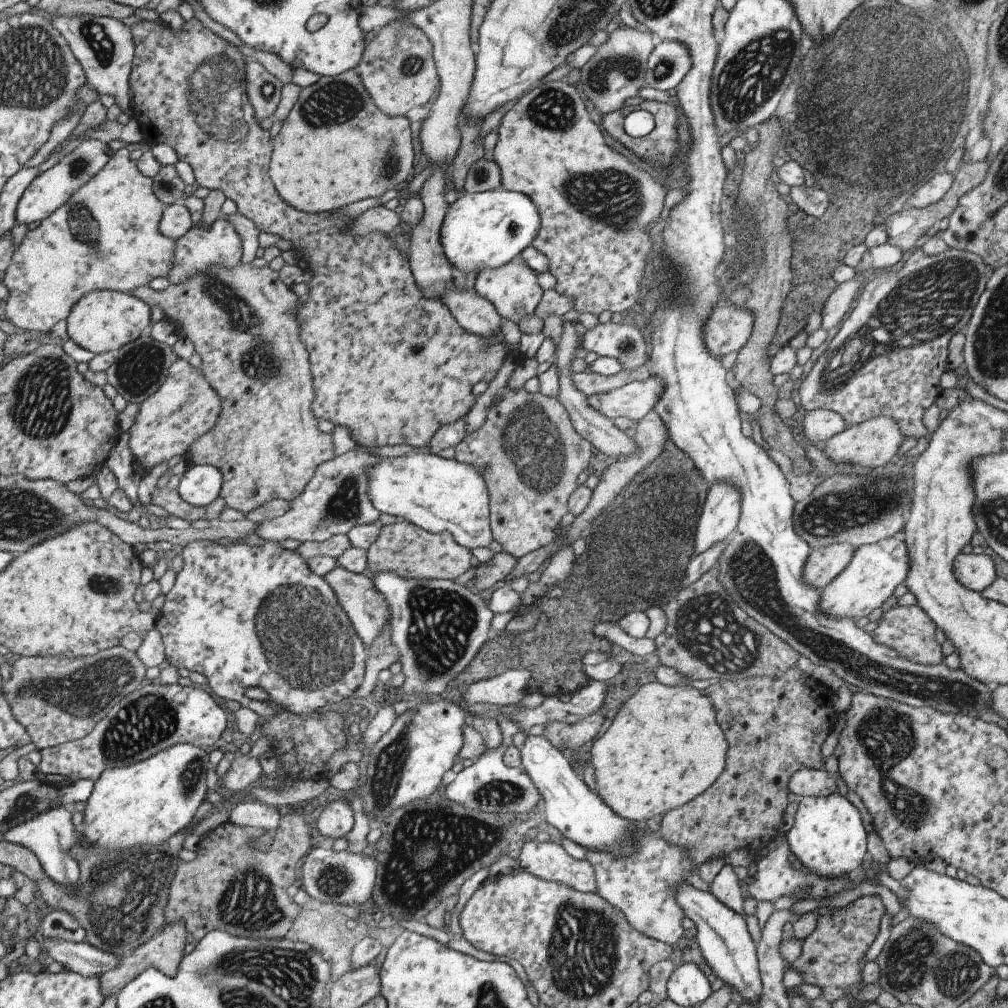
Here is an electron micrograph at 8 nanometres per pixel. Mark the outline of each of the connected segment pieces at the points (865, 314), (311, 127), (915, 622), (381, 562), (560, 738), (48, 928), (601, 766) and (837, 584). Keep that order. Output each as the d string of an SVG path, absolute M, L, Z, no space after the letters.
M948 247L944 252L933 256L928 256L923 253L922 250L919 250L914 252L913 255L904 262L900 270L885 271L882 274L877 273L874 279L864 286L864 290L859 292L860 294L858 294L856 300L854 300L850 314L842 320L842 326L840 326L837 334L832 338L832 341L828 344L823 354L816 360L806 378L804 378L804 382L802 382L798 392L801 406L803 406L804 410L807 412L814 409L828 409L835 413L840 413L841 416L846 419L845 422L848 426L857 425L858 423L876 417L888 417L896 421L904 439L906 436L914 436L914 438L926 436L928 430L922 421L922 416L924 416L924 410L932 406L932 403L935 402L934 400L941 394L940 376L942 376L950 366L948 362L948 343L956 332L964 331L980 295L984 292L990 273L991 269L988 268L988 265L982 260L981 256L979 257L977 254L964 249L952 247Z
M356 69L320 79L304 87L280 131L273 138L269 175L284 202L298 211L322 214L364 198L376 198L409 182L414 166L411 121L406 115L382 112L369 95Z
M897 605L882 613L871 635L874 642L895 650L910 662L936 666L940 665L946 657L941 652L941 645L936 642L934 632L936 632L935 622L923 608L920 608L920 605Z
M404 519L382 526L378 540L367 550L367 568L372 574L393 572L403 579L451 580L474 565L471 550L459 545L450 533L428 532Z
M594 713L574 723L548 721L541 736L560 752L567 749L578 749L586 742L590 742L600 732L604 719L603 715Z
M60 909L47 910L39 921L42 936L73 943L86 943L87 932L77 918Z
M657 680L642 685L617 710L610 727L593 742L588 760L594 768L597 795L616 813L634 823L680 808L712 786L725 767L728 741L702 687L669 687Z
M896 536L855 548L850 562L834 580L819 592L817 609L833 619L856 619L878 610L892 596L898 584L904 584L910 571L907 546Z

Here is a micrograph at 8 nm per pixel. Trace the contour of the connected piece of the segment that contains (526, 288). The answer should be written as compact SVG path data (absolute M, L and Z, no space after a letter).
M518 254L500 268L481 270L477 274L474 290L494 305L501 318L518 324L522 318L532 316L542 298L543 290L538 284L537 274L538 272L530 269Z

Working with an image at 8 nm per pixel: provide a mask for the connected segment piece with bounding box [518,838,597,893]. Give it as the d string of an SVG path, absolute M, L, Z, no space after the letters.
M534 838L522 845L518 864L520 870L547 881L556 881L580 892L597 890L597 876L588 861L571 857L563 846L554 842L539 842Z

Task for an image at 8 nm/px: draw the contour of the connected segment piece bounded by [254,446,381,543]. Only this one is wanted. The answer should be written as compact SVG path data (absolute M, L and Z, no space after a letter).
M357 446L322 463L301 495L291 502L290 509L283 516L256 523L257 530L254 533L267 542L279 542L287 538L301 543L324 542L334 535L346 535L356 525L379 522L381 512L371 503L367 480L369 470L380 460L381 457L372 454L371 450Z

